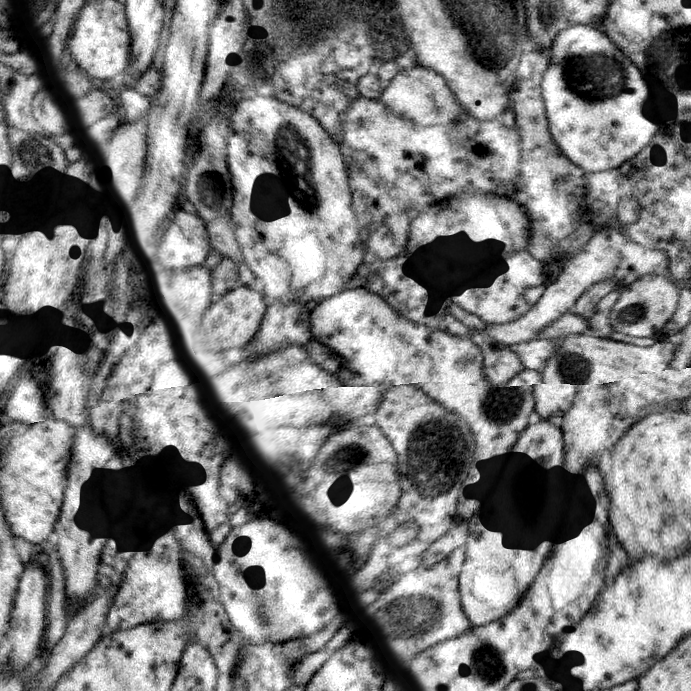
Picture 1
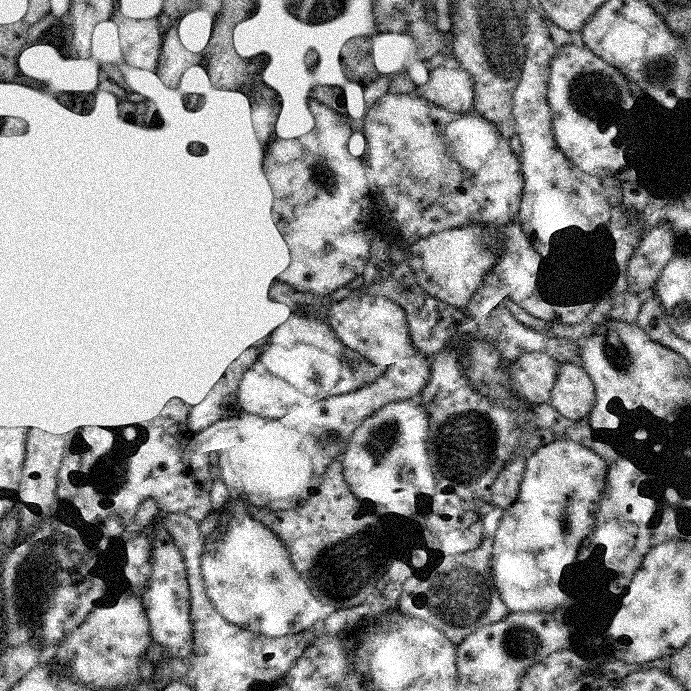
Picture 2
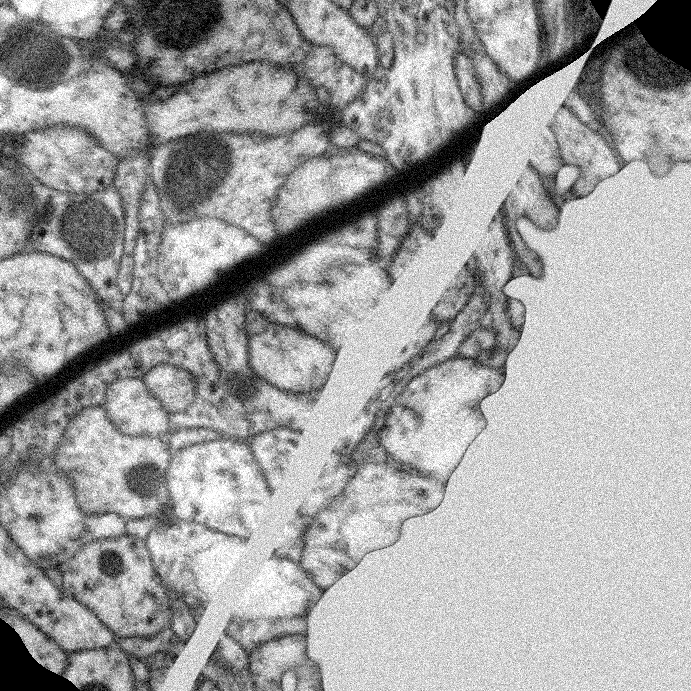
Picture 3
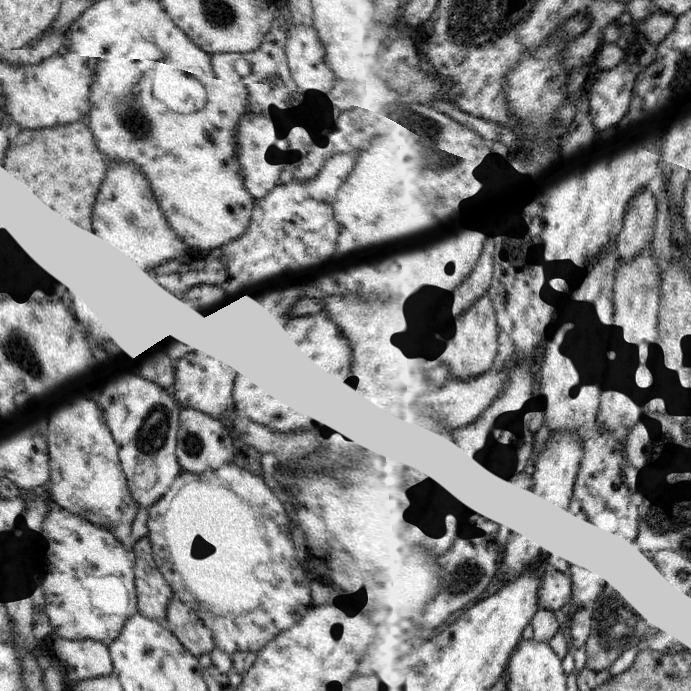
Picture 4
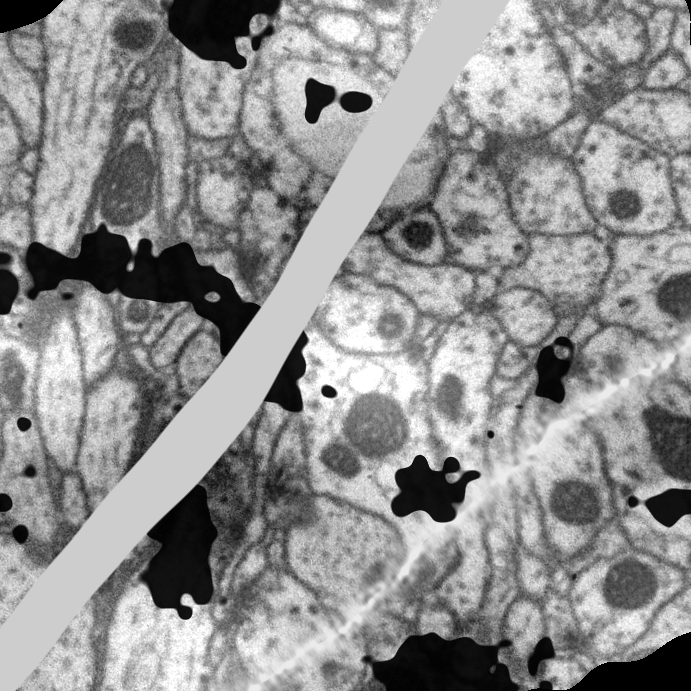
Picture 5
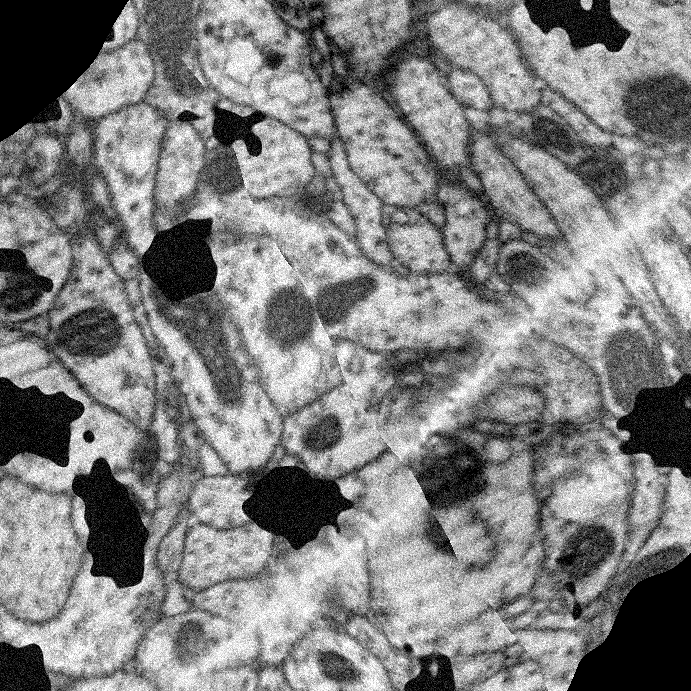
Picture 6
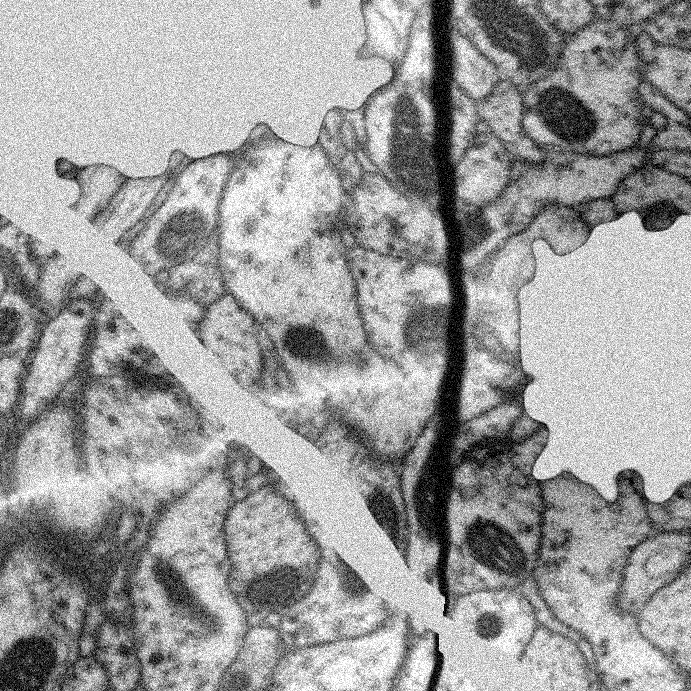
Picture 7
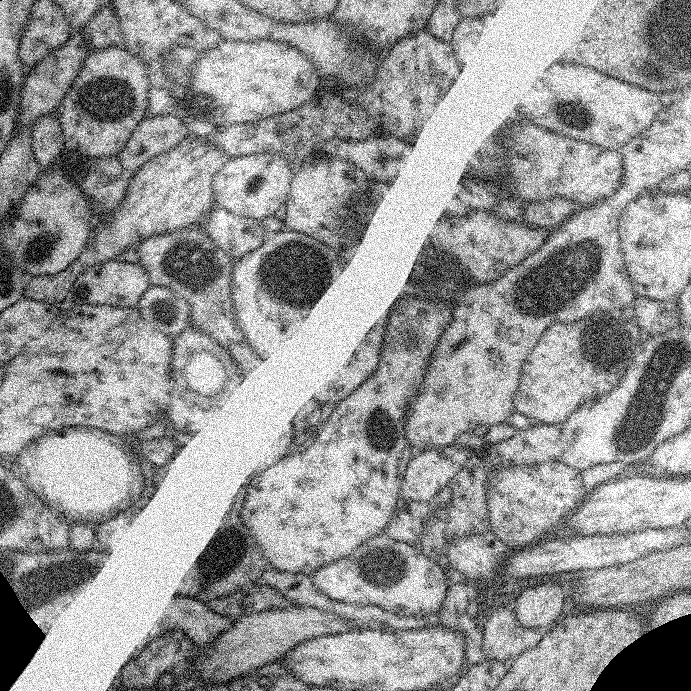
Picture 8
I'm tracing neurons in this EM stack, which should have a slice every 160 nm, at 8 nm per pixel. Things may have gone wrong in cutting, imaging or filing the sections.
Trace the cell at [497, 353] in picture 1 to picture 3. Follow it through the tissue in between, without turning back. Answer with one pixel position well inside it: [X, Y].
[172, 386]

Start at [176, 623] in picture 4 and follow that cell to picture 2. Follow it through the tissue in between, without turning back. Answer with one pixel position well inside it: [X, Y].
[448, 87]

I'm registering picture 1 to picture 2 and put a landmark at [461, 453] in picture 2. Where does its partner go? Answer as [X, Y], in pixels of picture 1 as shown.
[438, 460]

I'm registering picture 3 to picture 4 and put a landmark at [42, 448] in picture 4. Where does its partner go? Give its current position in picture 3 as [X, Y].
[166, 584]

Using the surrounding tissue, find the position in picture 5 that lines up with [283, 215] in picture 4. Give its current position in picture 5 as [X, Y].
[508, 437]

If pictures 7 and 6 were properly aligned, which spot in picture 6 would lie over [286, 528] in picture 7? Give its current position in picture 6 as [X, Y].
[263, 165]

